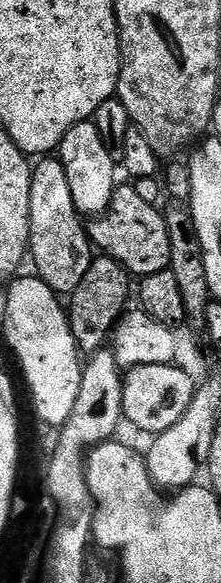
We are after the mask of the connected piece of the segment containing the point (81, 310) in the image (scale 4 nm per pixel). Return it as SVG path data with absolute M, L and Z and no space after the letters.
M104 255L94 256L91 267L87 267L87 275L83 275L83 283L75 287L67 301L70 331L82 354L92 355L106 348L113 329L130 304L129 281L131 282L130 274L126 273L118 261Z

